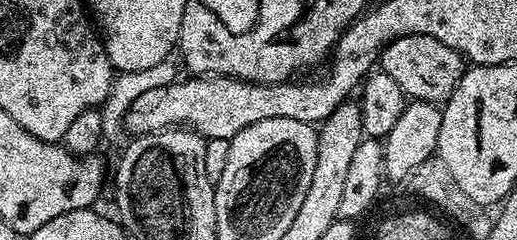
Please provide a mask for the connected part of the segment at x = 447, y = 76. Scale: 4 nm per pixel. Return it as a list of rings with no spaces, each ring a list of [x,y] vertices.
[[[400,37],[385,44],[380,52],[380,70],[388,73],[388,77],[392,77],[396,85],[400,85],[406,96],[411,100],[435,105],[445,104],[467,69],[467,60],[460,53],[456,53],[456,49],[448,49],[444,41],[436,41],[436,37]]]

